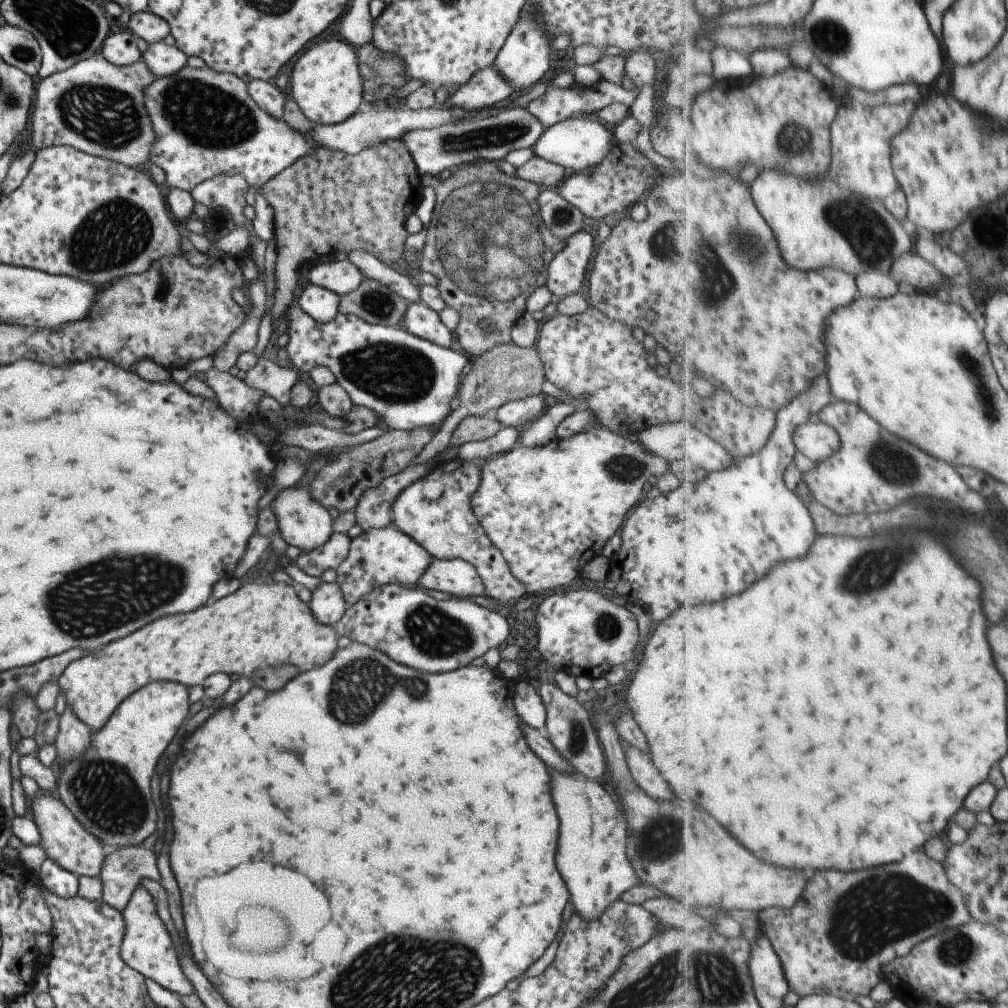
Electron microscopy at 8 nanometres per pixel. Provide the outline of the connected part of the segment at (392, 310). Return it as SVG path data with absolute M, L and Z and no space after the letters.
M363 278L357 288L339 296L338 312L358 316L372 325L401 326L405 302L388 286Z

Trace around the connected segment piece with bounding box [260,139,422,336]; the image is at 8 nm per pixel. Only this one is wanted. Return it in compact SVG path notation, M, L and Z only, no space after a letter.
M385 139L376 145L361 149L354 155L327 147L315 147L272 176L260 186L260 190L273 211L276 261L273 272L273 302L269 316L272 335L276 336L282 331L285 322L283 314L294 299L293 290L297 286L299 268L303 264L336 252L363 251L373 255L383 264L395 267L403 254L405 238L409 237L404 220L413 212L422 186L415 163L404 144L398 140Z

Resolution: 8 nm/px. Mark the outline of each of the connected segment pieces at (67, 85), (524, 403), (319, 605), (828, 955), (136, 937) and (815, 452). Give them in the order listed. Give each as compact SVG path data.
M99 51L64 71L57 71L39 79L34 88L35 100L30 120L31 144L36 151L57 145L72 146L78 151L125 166L141 166L145 160L149 160L150 149L154 143L152 124L144 105L144 90L155 79L141 58L130 65L115 66L105 60Z
M542 394L503 403L495 408L500 426L522 429L547 408Z
M320 581L311 591L308 606L318 623L332 626L344 613L347 604L345 604L341 589L335 581L330 583Z
M917 850L913 854L913 858L907 858L907 860L899 862L899 864L891 864L891 866L877 866L877 868L867 868L867 870L859 870L859 872L837 872L837 870L833 870L833 872L817 872L817 874L813 874L809 878L809 884L813 884L812 908L805 900L801 900L791 908L771 907L757 914L762 932L767 934L776 953L782 960L782 965L790 984L790 990L795 990L800 997L812 994L834 994L846 999L855 1000L857 994L868 995L873 990L873 986L884 977L882 968L887 963L911 954L912 950L920 942L926 941L928 938L947 930L947 928L958 927L973 920L972 914L969 912L968 905L965 902L964 894L957 885L954 885L949 880L944 864L936 862L933 858L929 858L924 850Z
M143 885L135 887L131 898L129 898L126 905L120 910L120 915L125 928L119 945L121 960L129 968L136 970L142 977L157 982L159 986L162 986L165 990L175 995L192 993L191 983L181 972L169 933L157 917L153 898L149 895L149 891L144 889Z
M807 421L796 430L795 438L799 452L817 464L827 461L841 450L840 432L823 421Z

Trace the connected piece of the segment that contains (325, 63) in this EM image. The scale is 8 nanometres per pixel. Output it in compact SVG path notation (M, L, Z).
M340 38L321 40L307 48L293 66L289 96L315 125L334 125L363 108L362 81L357 71L355 47Z

